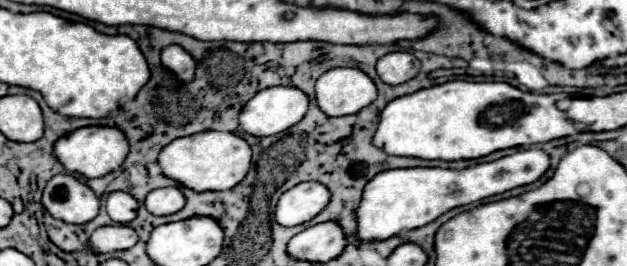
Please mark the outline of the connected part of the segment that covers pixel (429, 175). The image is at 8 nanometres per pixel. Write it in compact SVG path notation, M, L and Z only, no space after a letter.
M539 148L519 150L511 156L495 162L477 164L465 170L449 168L401 168L379 172L367 182L361 204L357 208L357 232L363 242L385 240L403 230L415 230L437 220L441 214L467 206L471 202L485 200L495 194L503 194L511 188L537 182L549 168L551 158Z

